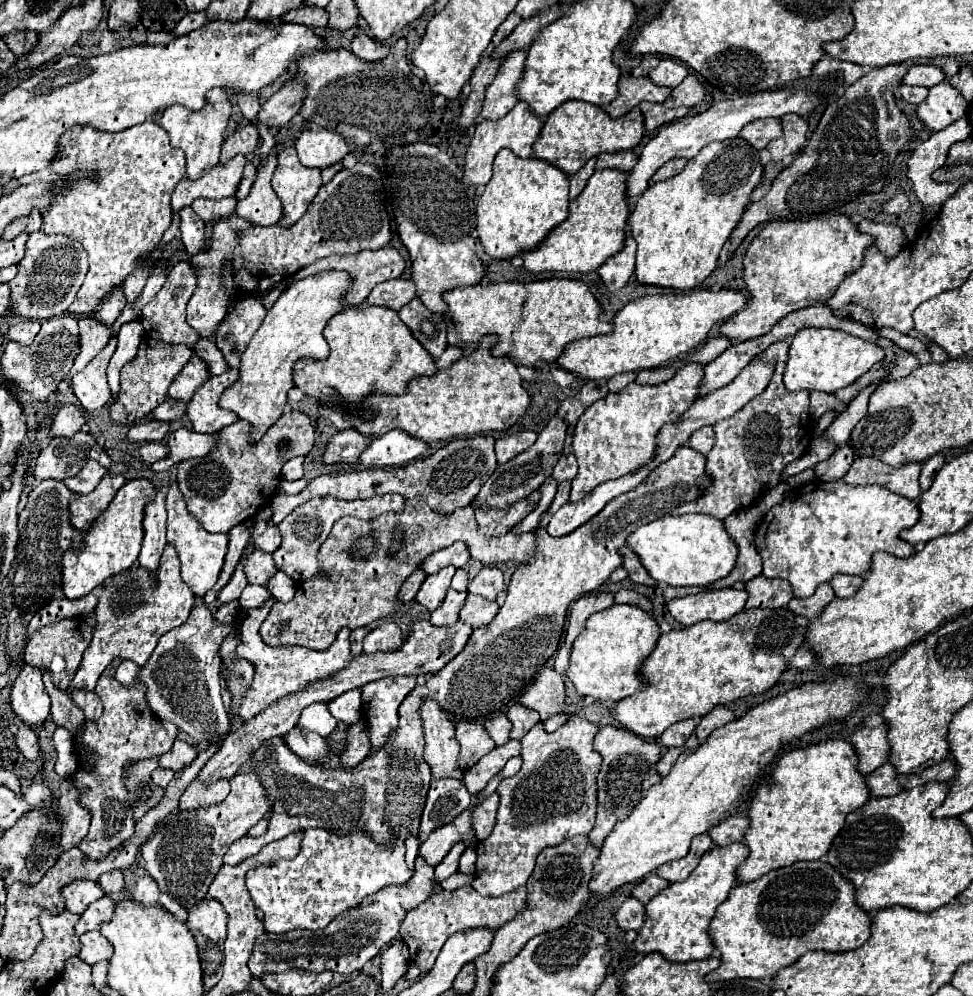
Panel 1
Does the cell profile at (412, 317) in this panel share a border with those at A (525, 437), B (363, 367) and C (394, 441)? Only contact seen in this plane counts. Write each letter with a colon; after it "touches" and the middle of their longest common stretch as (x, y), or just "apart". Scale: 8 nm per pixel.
A: apart
B: touches (414, 337)
C: apart

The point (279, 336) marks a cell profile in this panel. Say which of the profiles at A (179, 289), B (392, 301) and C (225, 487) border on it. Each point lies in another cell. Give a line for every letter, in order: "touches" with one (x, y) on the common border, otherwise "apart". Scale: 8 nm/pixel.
A: apart
B: apart
C: touches (264, 433)

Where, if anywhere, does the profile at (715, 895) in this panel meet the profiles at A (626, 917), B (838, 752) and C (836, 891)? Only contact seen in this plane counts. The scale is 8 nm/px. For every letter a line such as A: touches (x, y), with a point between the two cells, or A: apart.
A: touches (643, 917)
B: touches (743, 860)
C: touches (712, 918)

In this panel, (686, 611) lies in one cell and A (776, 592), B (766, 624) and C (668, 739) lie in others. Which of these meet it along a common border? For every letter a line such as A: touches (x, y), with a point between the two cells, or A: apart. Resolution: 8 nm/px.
A: touches (746, 599)
B: touches (713, 621)
C: apart

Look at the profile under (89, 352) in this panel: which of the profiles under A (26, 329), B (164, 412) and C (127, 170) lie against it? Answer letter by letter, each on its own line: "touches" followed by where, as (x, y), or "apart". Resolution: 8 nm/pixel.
A: apart
B: apart
C: touches (85, 315)

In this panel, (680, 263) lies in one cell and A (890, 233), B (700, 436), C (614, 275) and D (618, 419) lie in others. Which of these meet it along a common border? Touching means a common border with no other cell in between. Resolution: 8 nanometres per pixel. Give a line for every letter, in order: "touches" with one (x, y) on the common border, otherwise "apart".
A: apart
B: apart
C: touches (635, 255)
D: apart

